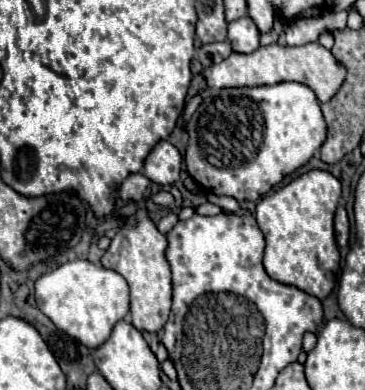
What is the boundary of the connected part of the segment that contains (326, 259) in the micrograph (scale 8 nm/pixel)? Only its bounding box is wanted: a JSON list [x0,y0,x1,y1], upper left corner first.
[256,170,340,300]

